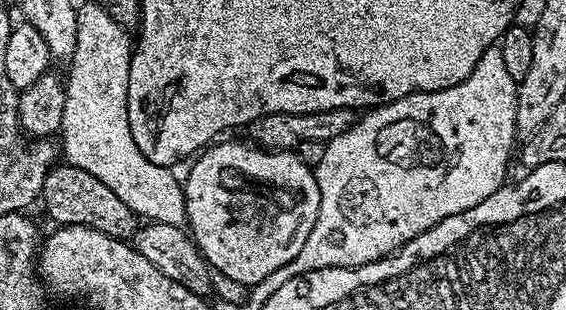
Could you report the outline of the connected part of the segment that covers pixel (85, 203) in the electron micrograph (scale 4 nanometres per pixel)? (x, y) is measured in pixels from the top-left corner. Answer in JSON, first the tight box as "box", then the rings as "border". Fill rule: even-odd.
{"box":[40,162,139,241],"border":[[[64,162],[55,165],[44,180],[40,195],[41,205],[46,205],[46,214],[61,226],[84,226],[94,231],[104,232],[114,239],[129,241],[137,235],[139,219],[116,192],[96,179],[90,172]]]}

